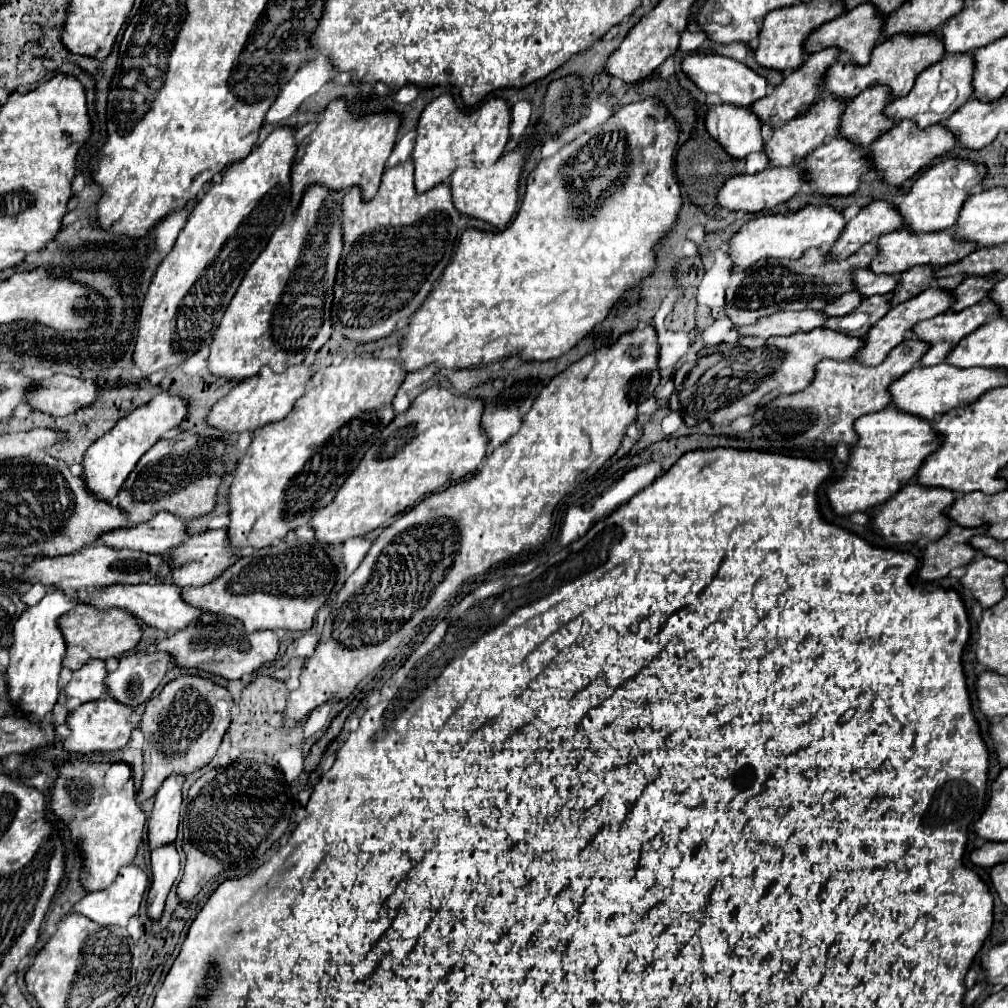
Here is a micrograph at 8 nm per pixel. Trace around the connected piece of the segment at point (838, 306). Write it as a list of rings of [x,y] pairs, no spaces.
[[[846,292],[842,294],[842,298],[830,302],[822,312],[826,312],[828,316],[844,316],[844,314],[850,314],[864,298],[858,294],[858,292]]]

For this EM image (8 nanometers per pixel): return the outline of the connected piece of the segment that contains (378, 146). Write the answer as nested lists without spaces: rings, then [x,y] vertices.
[[[344,100],[330,102],[316,130],[304,138],[296,150],[290,170],[292,208],[298,208],[306,188],[312,184],[322,184],[328,190],[348,190],[358,186],[362,190],[362,200],[374,198],[384,174],[384,164],[394,148],[398,126],[400,116],[394,112],[356,118],[348,112]]]

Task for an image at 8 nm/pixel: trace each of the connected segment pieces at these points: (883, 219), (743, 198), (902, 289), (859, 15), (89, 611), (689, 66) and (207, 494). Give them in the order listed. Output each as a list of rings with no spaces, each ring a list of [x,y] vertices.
[[[884,200],[872,202],[862,208],[850,222],[846,222],[838,242],[834,242],[834,248],[828,250],[828,256],[844,260],[866,242],[878,240],[882,234],[894,232],[900,226],[902,218],[898,216],[898,210],[894,206],[886,204]]]
[[[792,166],[792,168],[766,168],[764,172],[758,172],[754,176],[734,176],[730,180],[726,180],[726,184],[716,194],[716,204],[720,208],[732,210],[732,212],[744,210],[744,212],[758,214],[762,210],[770,210],[770,208],[790,200],[794,194],[800,192],[802,186],[804,186],[802,170],[798,170],[796,166]]]
[[[914,266],[906,272],[902,272],[898,276],[898,286],[894,288],[894,296],[890,300],[890,304],[898,304],[898,302],[906,302],[908,298],[918,296],[922,290],[936,286],[936,288],[944,288],[950,290],[956,284],[960,284],[962,276],[952,276],[952,278],[934,278],[934,272],[930,266]]]
[[[860,4],[854,10],[822,24],[820,30],[810,34],[810,42],[806,42],[806,50],[810,50],[810,54],[812,54],[812,52],[818,52],[822,48],[834,48],[836,46],[840,50],[838,60],[850,62],[856,66],[866,66],[870,60],[872,48],[882,38],[882,24],[884,24],[884,18],[878,16],[878,12],[874,12],[872,4]]]
[[[78,604],[74,610],[58,618],[58,626],[62,626],[62,636],[66,638],[66,658],[62,662],[64,668],[78,670],[88,658],[122,658],[124,652],[132,650],[140,642],[140,626],[136,618],[130,618],[126,610],[96,610],[88,604]]]
[[[690,54],[682,60],[682,72],[702,90],[702,92],[714,92],[722,98],[722,102],[748,108],[756,100],[766,96],[768,84],[762,76],[758,76],[754,70],[750,70],[746,64],[736,62],[728,56],[720,54]]]
[[[180,432],[174,438],[168,440],[158,440],[136,464],[136,468],[130,472],[128,482],[122,484],[120,492],[118,492],[118,508],[122,512],[128,512],[130,524],[140,524],[146,522],[150,518],[154,518],[158,514],[158,510],[166,510],[174,516],[180,516],[184,520],[192,520],[192,518],[200,518],[212,512],[214,504],[216,504],[216,490],[220,486],[222,480],[222,452],[226,450],[226,444],[214,438],[202,438],[202,436],[194,436],[190,432]]]

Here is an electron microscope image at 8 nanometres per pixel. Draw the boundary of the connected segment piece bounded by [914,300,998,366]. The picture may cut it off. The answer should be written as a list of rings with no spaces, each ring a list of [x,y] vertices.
[[[980,302],[972,308],[964,308],[962,312],[946,312],[938,318],[930,318],[926,322],[918,322],[914,326],[914,334],[918,340],[928,342],[930,348],[922,356],[922,366],[934,366],[946,360],[948,352],[970,332],[980,328],[986,322],[986,316],[996,314],[998,308],[994,302]]]

